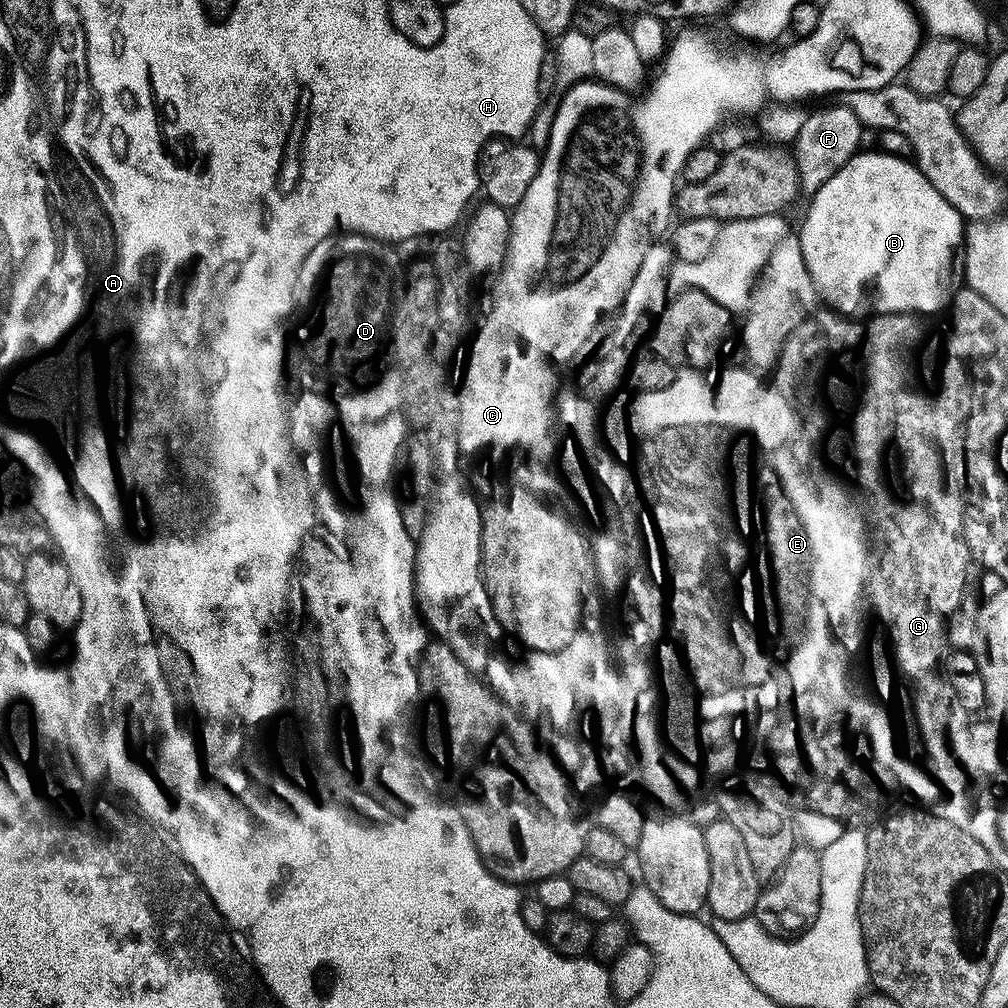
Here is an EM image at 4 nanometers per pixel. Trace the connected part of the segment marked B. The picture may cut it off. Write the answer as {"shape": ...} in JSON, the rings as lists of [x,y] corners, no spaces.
{"shape":[[[865,151],[858,154],[849,164],[844,165],[822,190],[818,190],[811,197],[812,209],[808,212],[808,221],[804,229],[799,229],[800,249],[804,255],[804,261],[808,267],[808,273],[812,276],[812,285],[815,286],[819,299],[824,300],[829,309],[839,312],[840,315],[849,318],[872,318],[878,316],[911,316],[913,314],[925,318],[936,318],[944,307],[947,309],[953,303],[952,287],[956,284],[956,276],[952,273],[952,259],[965,247],[966,221],[944,198],[935,186],[920,173],[915,163],[907,160],[899,160],[896,156],[889,156],[883,151]]]}

